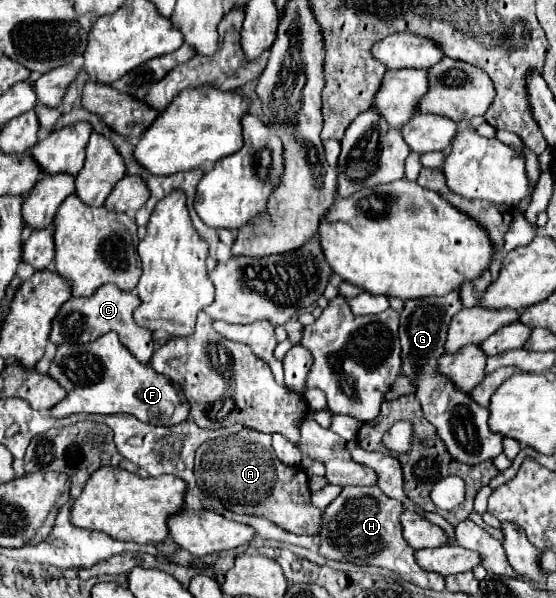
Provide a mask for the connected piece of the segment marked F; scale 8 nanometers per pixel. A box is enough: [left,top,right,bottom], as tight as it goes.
[48,331,188,425]

